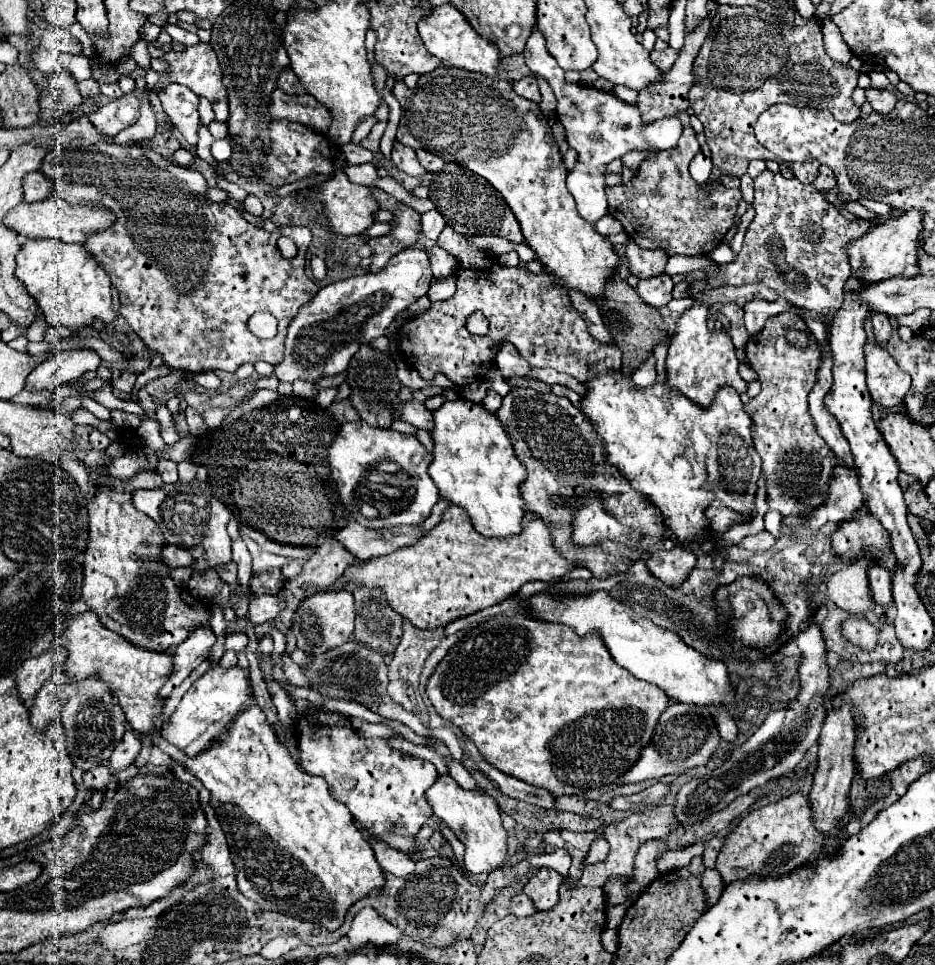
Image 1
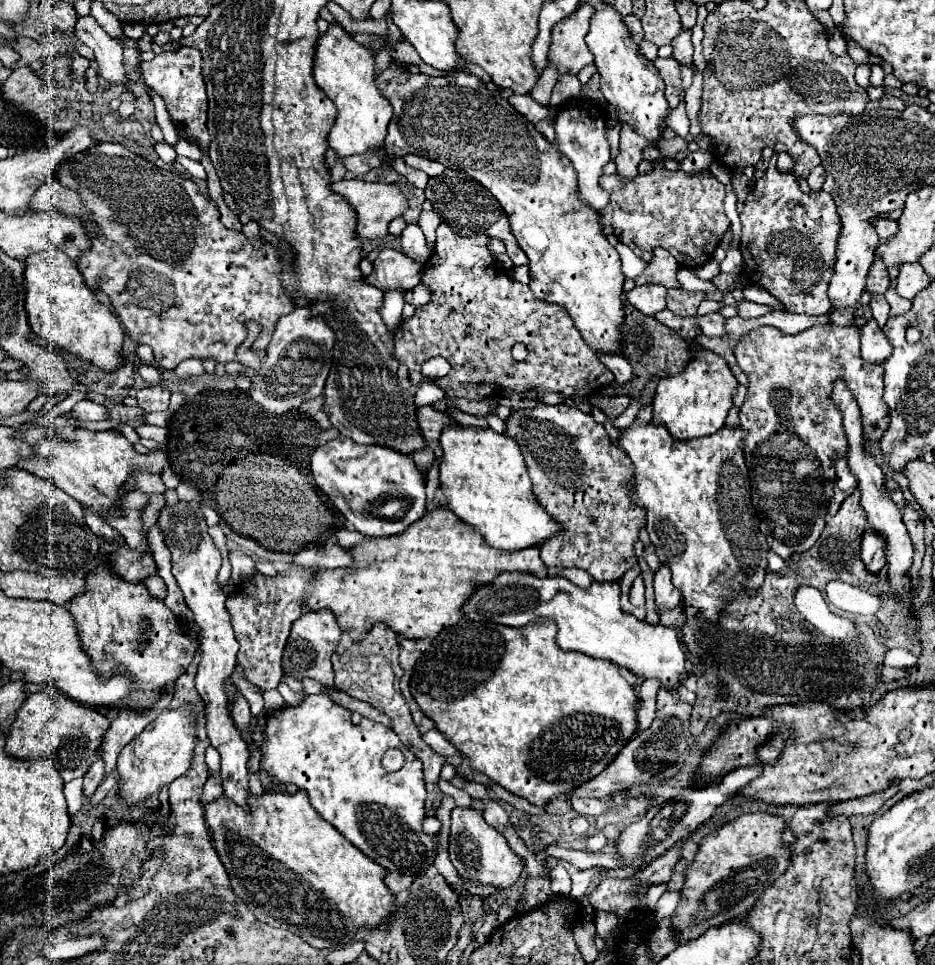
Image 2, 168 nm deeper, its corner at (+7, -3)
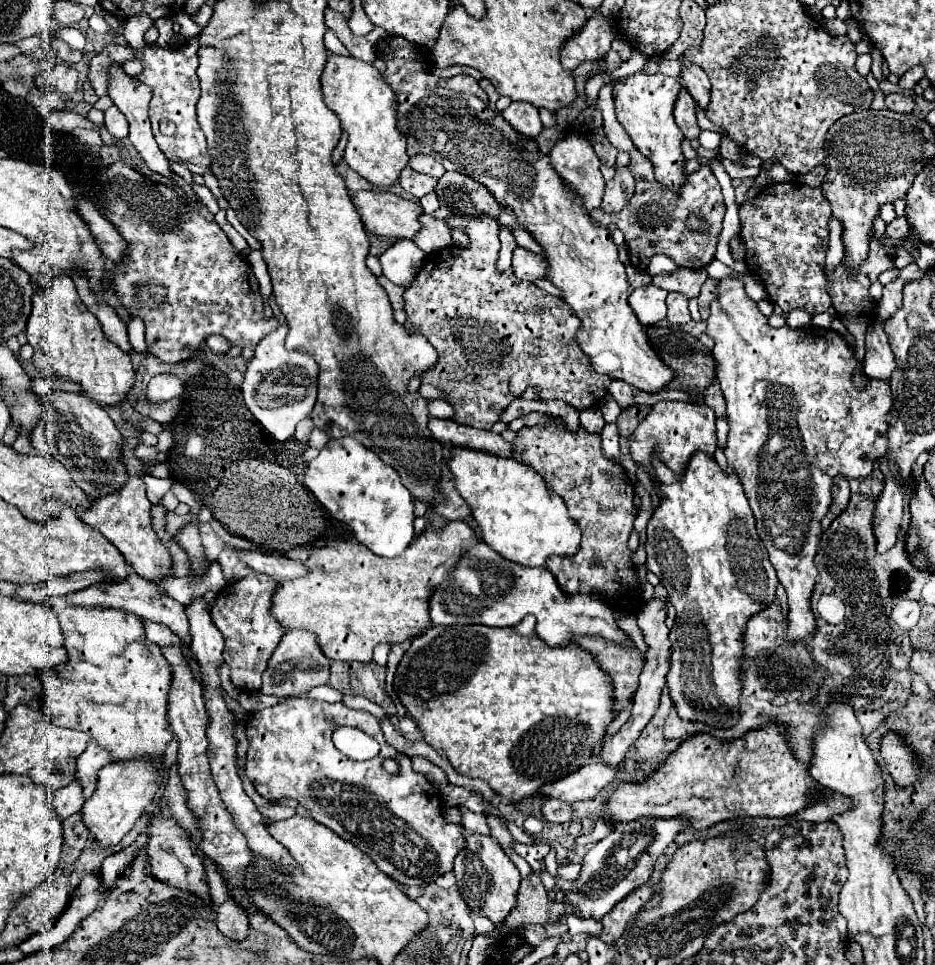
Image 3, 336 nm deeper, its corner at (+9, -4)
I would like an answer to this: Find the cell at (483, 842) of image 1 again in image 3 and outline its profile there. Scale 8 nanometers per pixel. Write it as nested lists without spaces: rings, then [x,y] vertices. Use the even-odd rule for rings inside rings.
[[[471,833],[467,837],[465,849],[455,857],[457,887],[471,909],[481,911],[483,917],[491,919],[493,925],[499,925],[507,919],[507,915],[517,907],[517,891],[521,883],[521,875],[511,859],[503,853],[501,845],[493,837]]]

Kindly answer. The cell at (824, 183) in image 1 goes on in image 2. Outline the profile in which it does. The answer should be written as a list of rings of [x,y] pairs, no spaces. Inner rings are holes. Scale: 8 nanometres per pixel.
[[[817,166],[809,178],[807,178],[807,184],[813,188],[813,190],[821,190],[823,188],[823,182],[825,182],[825,168],[823,166]]]

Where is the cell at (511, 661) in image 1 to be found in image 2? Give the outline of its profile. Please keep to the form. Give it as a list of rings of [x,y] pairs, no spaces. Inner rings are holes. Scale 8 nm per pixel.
[[[461,620],[459,624],[445,628],[429,646],[429,652],[425,652],[415,666],[415,676],[411,680],[411,694],[417,700],[419,708],[429,716],[439,732],[443,732],[457,750],[461,750],[465,756],[471,758],[471,768],[487,774],[495,784],[507,788],[509,792],[527,798],[531,804],[545,806],[551,802],[551,798],[559,794],[571,794],[577,786],[589,782],[597,774],[601,774],[623,750],[623,746],[633,738],[637,732],[637,708],[641,704],[637,690],[633,684],[621,676],[619,666],[611,664],[609,660],[595,660],[581,652],[565,652],[557,646],[557,624],[553,620],[535,620],[535,624],[527,624],[523,628],[511,628],[503,624],[493,622],[473,622],[473,620]]]

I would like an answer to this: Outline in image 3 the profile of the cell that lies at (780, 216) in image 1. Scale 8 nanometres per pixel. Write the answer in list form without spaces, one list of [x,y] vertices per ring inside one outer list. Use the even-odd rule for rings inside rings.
[[[773,183],[755,197],[753,203],[739,207],[741,239],[747,247],[747,269],[761,277],[769,301],[785,313],[803,309],[811,315],[831,307],[825,279],[825,251],[829,243],[829,201],[815,187],[803,183]]]

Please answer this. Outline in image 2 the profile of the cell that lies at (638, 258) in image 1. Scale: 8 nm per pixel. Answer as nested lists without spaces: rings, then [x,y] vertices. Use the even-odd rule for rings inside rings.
[[[655,248],[651,262],[635,278],[635,284],[637,286],[643,286],[643,284],[661,284],[665,288],[679,288],[679,282],[675,278],[677,270],[679,270],[679,264],[675,262],[675,258],[667,250]]]

